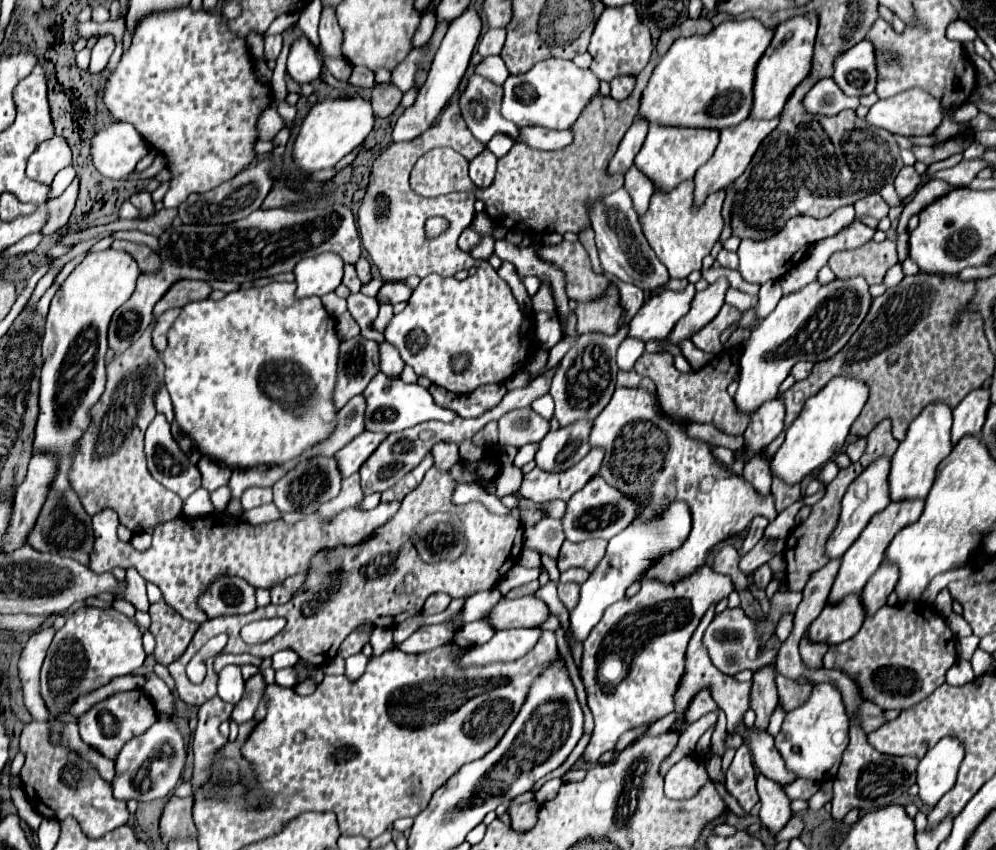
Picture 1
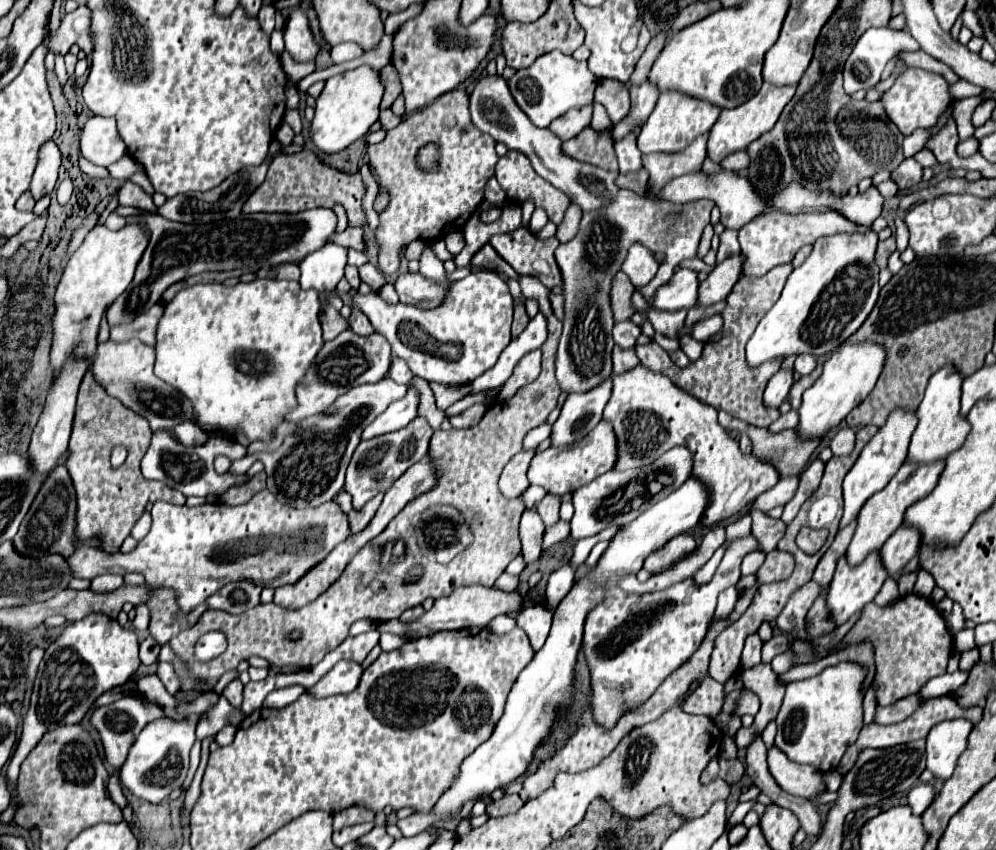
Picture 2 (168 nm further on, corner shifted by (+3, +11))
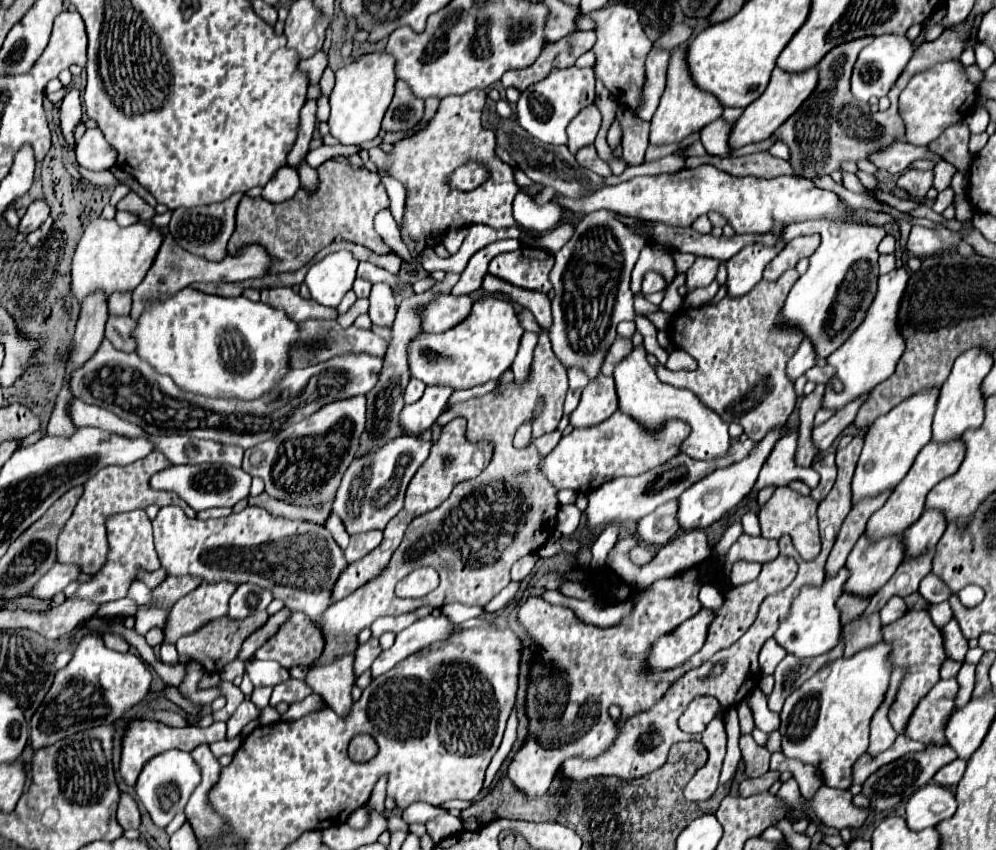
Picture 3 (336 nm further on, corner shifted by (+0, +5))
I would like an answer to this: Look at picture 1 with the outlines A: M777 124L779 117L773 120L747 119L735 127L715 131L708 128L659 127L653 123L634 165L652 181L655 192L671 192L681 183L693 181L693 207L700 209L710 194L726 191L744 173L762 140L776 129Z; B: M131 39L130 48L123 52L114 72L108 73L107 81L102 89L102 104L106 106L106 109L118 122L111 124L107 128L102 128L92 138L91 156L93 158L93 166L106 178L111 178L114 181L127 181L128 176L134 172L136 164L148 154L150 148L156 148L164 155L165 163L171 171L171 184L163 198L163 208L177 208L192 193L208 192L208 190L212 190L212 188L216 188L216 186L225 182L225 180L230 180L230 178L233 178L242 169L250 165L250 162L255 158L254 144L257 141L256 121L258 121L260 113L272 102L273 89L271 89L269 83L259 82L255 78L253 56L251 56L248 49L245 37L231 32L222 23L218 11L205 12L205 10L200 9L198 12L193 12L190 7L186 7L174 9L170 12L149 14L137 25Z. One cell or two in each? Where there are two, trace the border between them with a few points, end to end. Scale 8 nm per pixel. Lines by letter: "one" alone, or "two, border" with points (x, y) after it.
A: two, border (719, 131), (718, 143), (712, 155), (695, 172), (693, 180)
B: two, border (118, 121), (131, 123), (150, 147)

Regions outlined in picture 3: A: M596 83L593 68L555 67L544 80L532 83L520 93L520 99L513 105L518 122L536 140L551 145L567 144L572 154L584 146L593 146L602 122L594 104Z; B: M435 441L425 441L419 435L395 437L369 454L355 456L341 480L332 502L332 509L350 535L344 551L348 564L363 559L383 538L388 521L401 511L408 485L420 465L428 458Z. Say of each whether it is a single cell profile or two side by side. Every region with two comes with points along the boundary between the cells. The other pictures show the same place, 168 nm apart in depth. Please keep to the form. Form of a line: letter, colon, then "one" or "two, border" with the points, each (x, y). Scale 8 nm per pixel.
A: two, border (593, 104), (588, 104), (581, 109), (567, 124), (567, 143)
B: two, border (382, 530), (371, 529), (350, 535)

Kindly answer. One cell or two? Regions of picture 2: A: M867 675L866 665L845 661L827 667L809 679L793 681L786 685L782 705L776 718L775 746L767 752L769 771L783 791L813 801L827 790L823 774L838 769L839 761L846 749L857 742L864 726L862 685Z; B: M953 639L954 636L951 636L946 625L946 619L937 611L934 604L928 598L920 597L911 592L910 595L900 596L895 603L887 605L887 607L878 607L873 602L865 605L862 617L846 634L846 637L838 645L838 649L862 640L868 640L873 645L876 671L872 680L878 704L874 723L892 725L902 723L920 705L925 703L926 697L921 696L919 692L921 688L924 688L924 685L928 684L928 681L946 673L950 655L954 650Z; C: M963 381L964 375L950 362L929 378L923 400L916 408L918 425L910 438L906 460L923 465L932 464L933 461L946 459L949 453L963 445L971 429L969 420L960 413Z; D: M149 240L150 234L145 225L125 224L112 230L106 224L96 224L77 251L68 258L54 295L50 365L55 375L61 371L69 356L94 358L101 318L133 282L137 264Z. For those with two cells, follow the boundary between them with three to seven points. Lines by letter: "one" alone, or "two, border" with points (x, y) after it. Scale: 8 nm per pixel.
A: two, border (775, 746), (794, 762), (810, 764), (824, 773)
B: two, border (918, 693), (904, 696), (893, 704), (878, 706)
C: one
D: one

